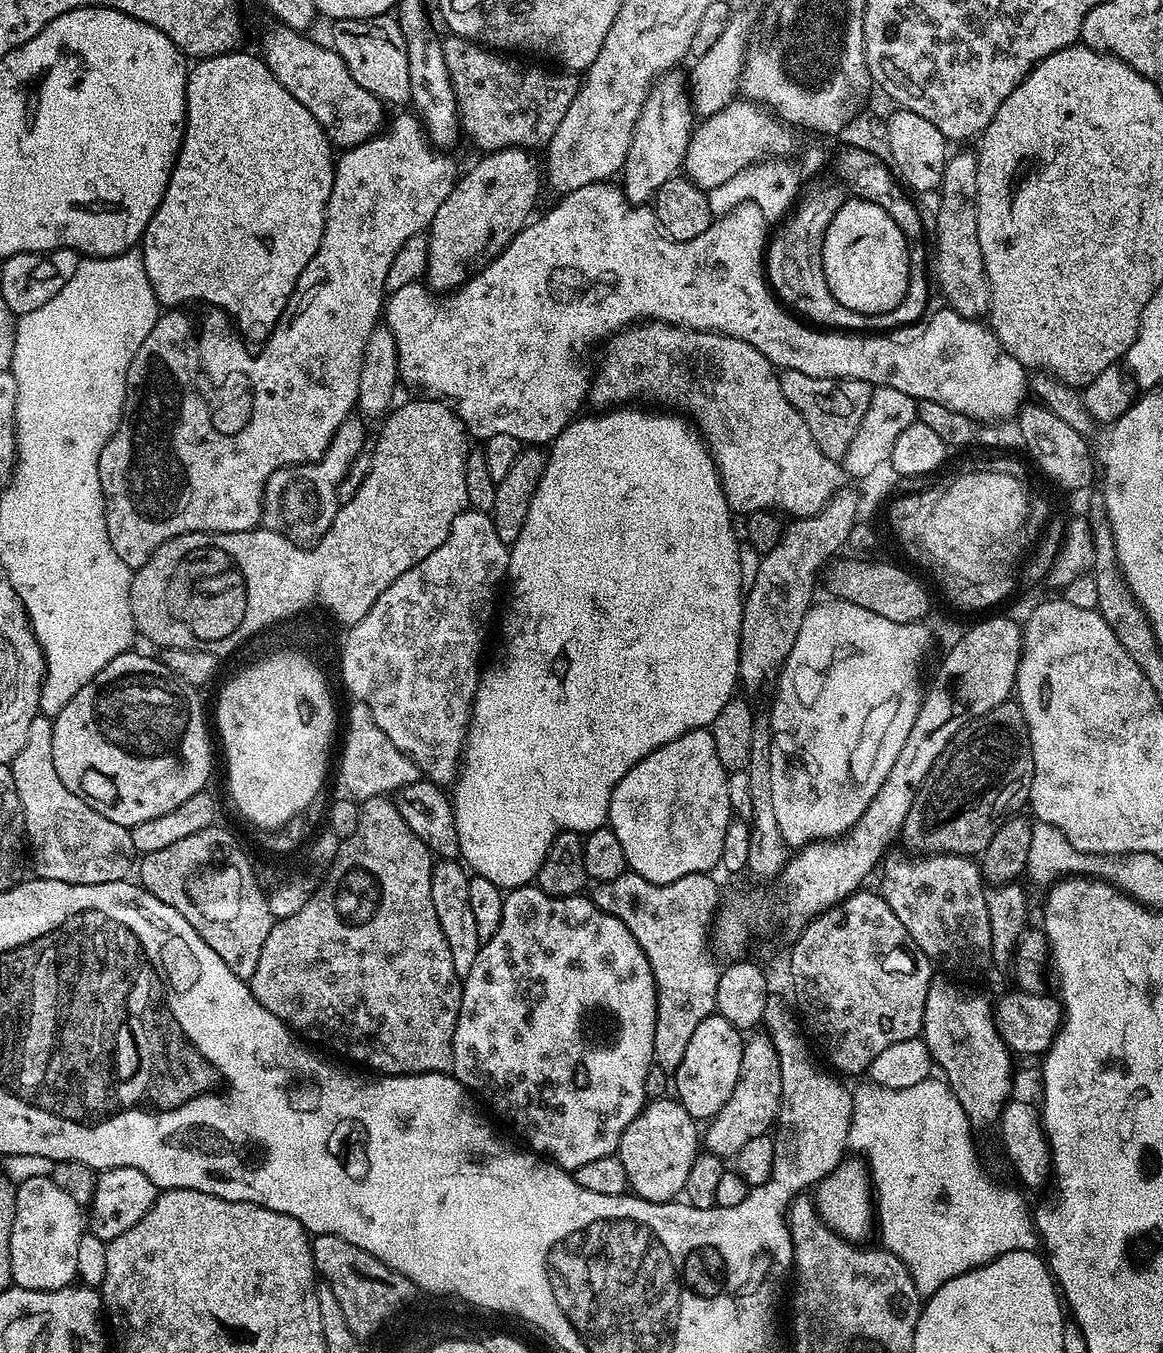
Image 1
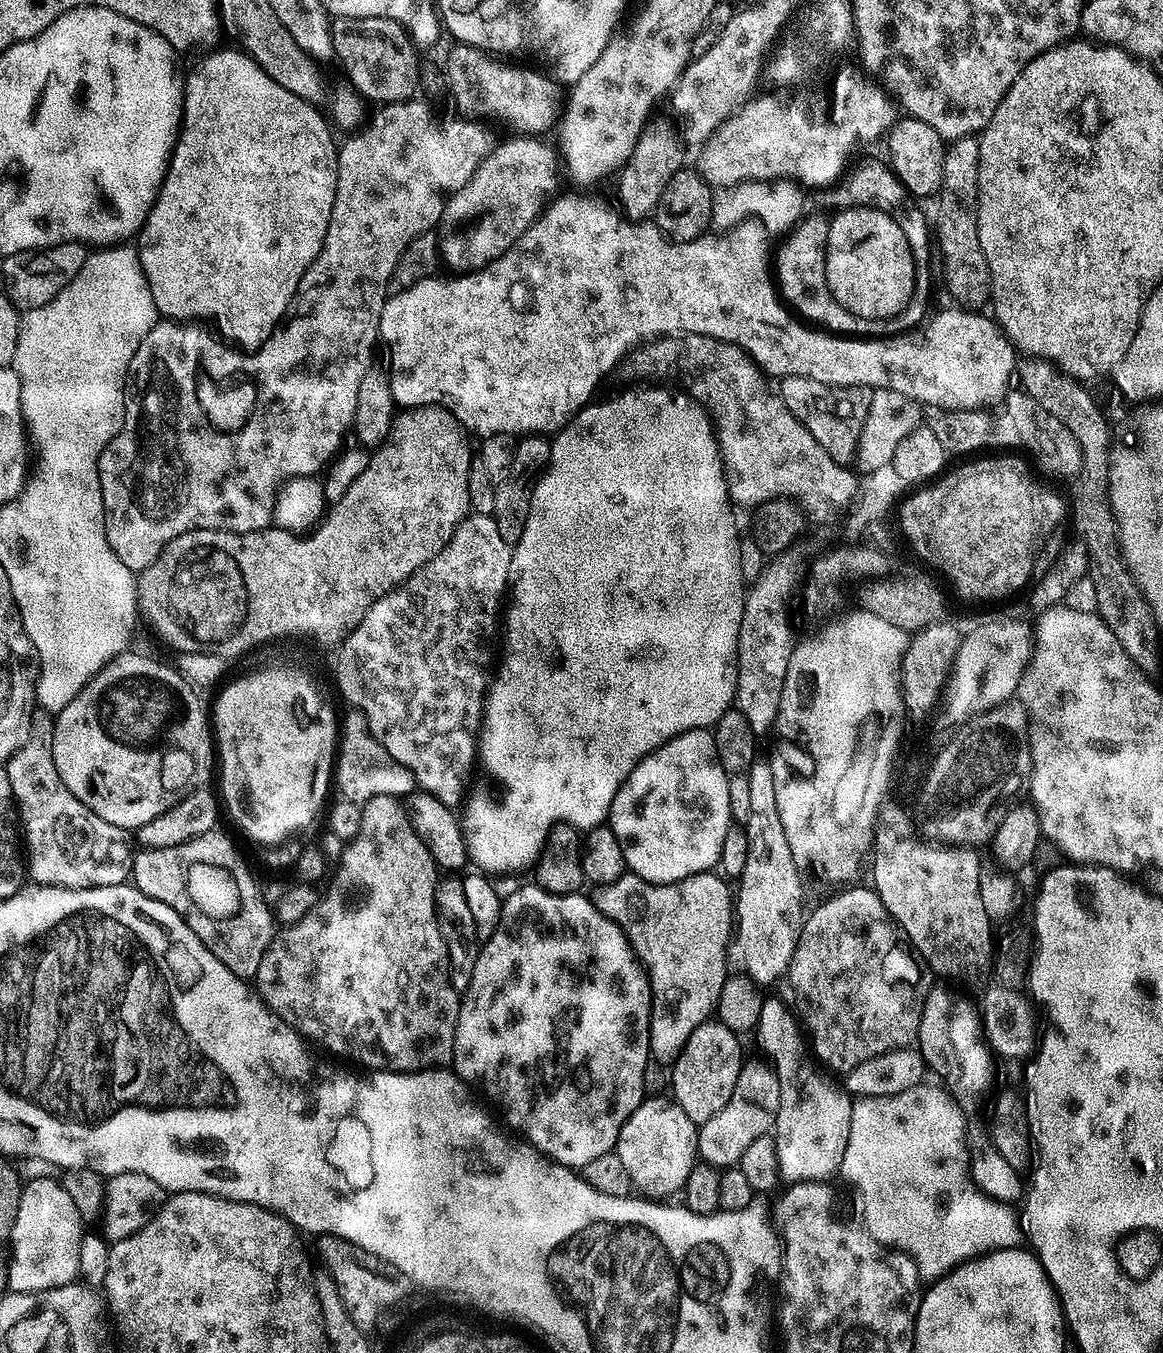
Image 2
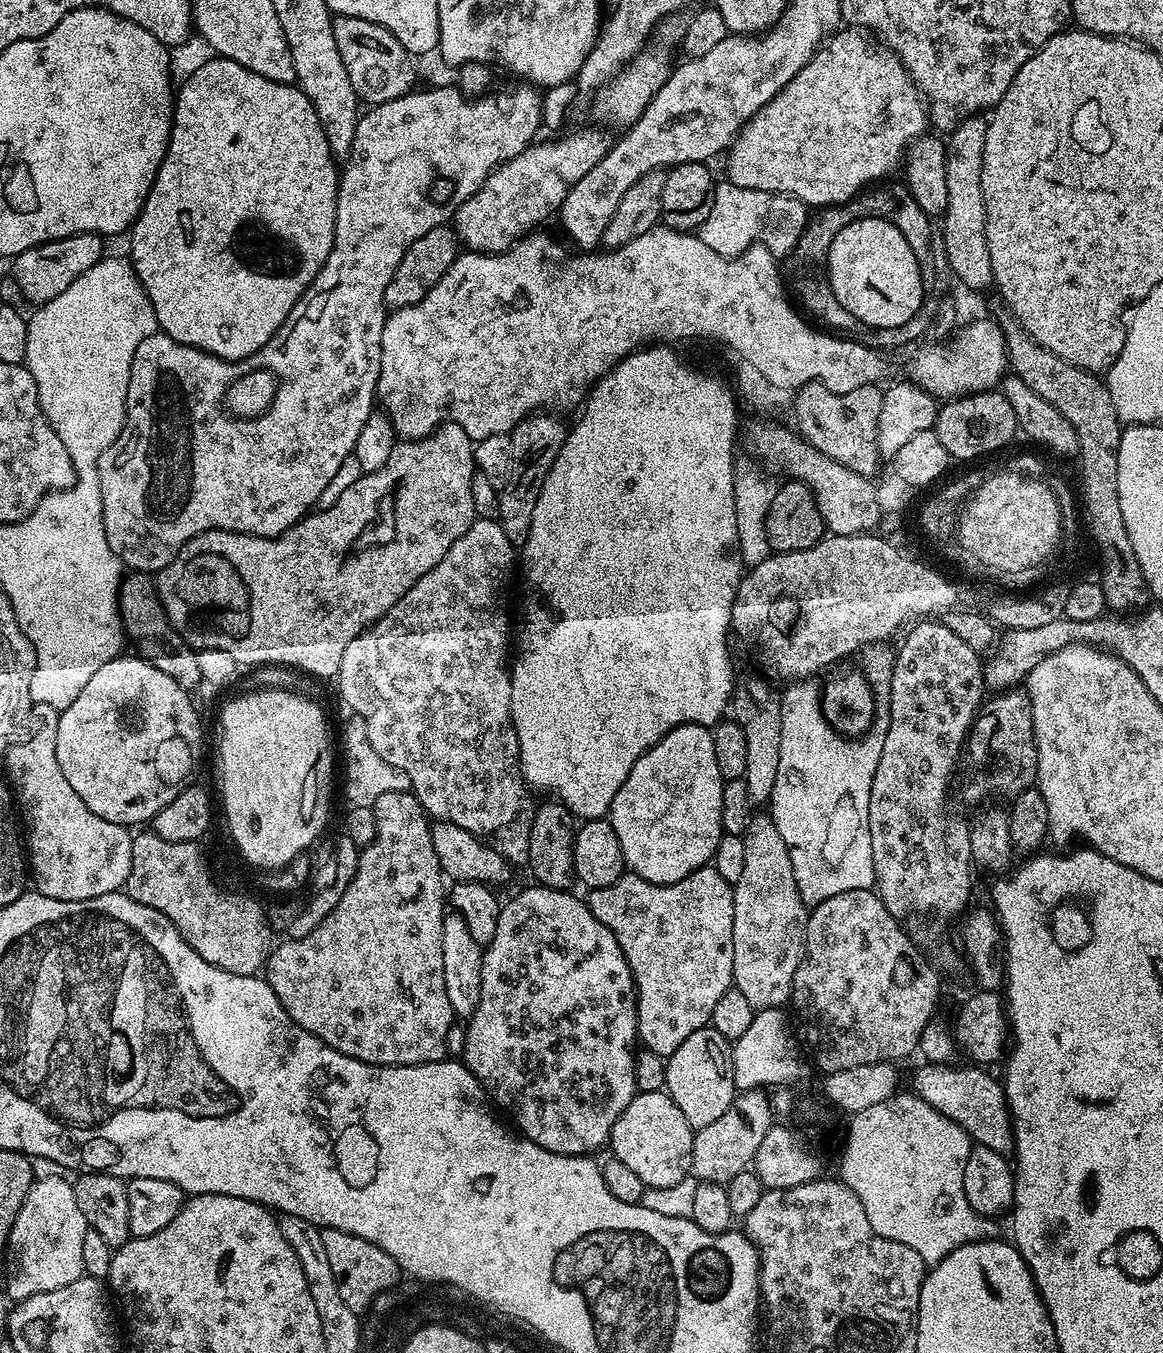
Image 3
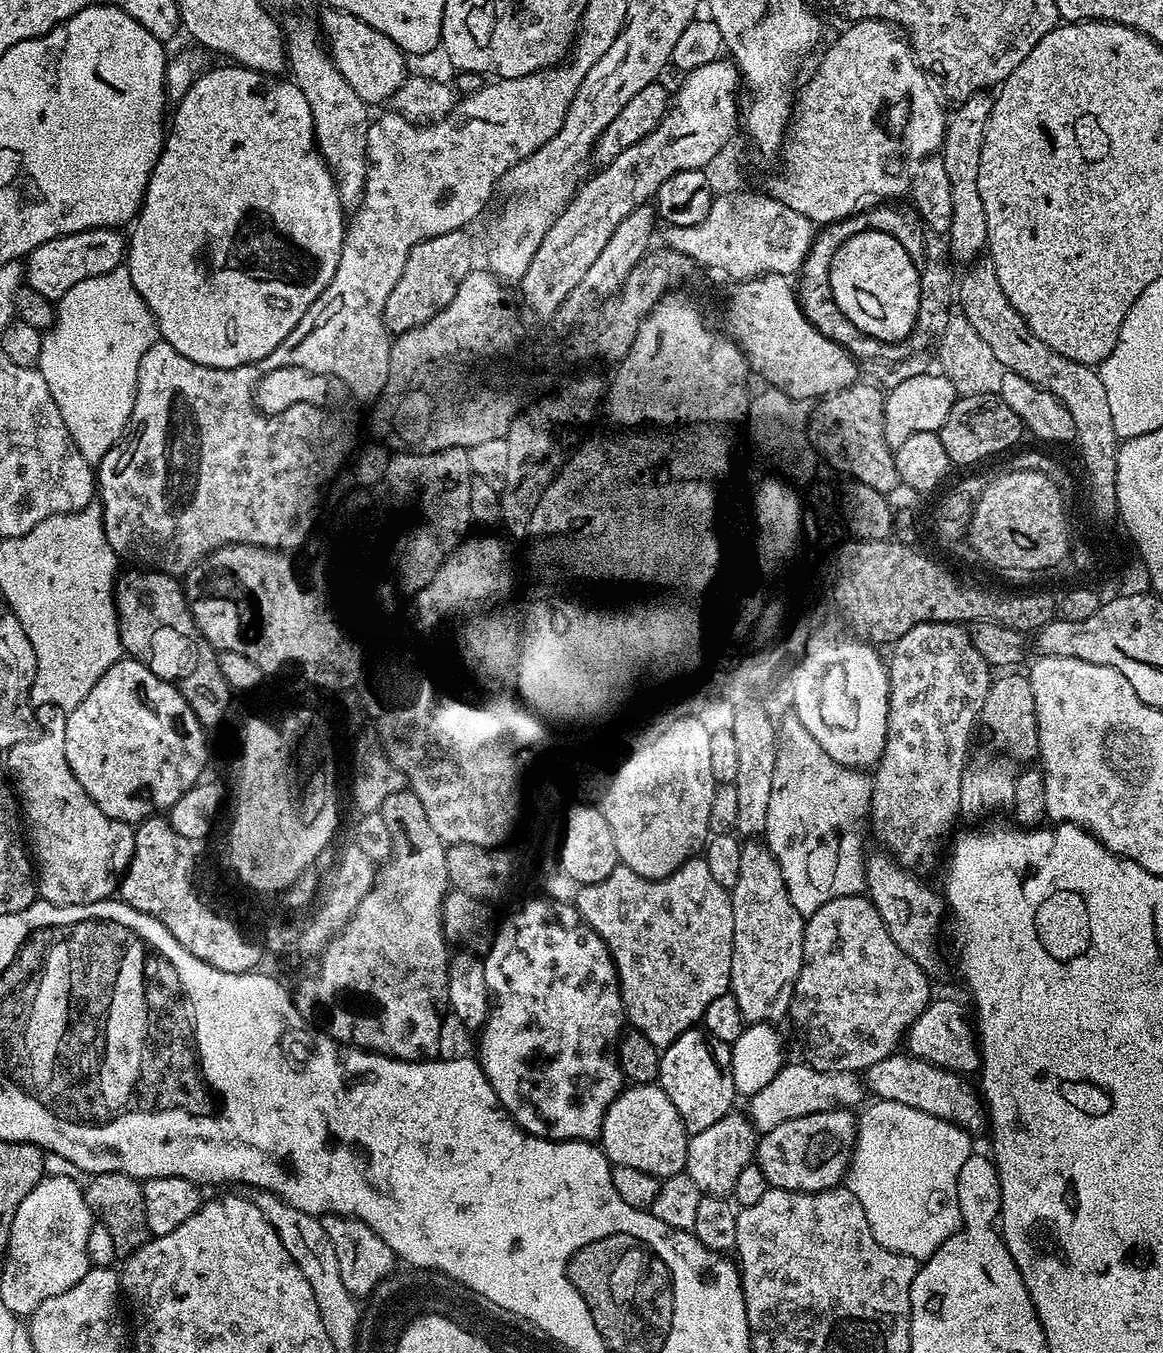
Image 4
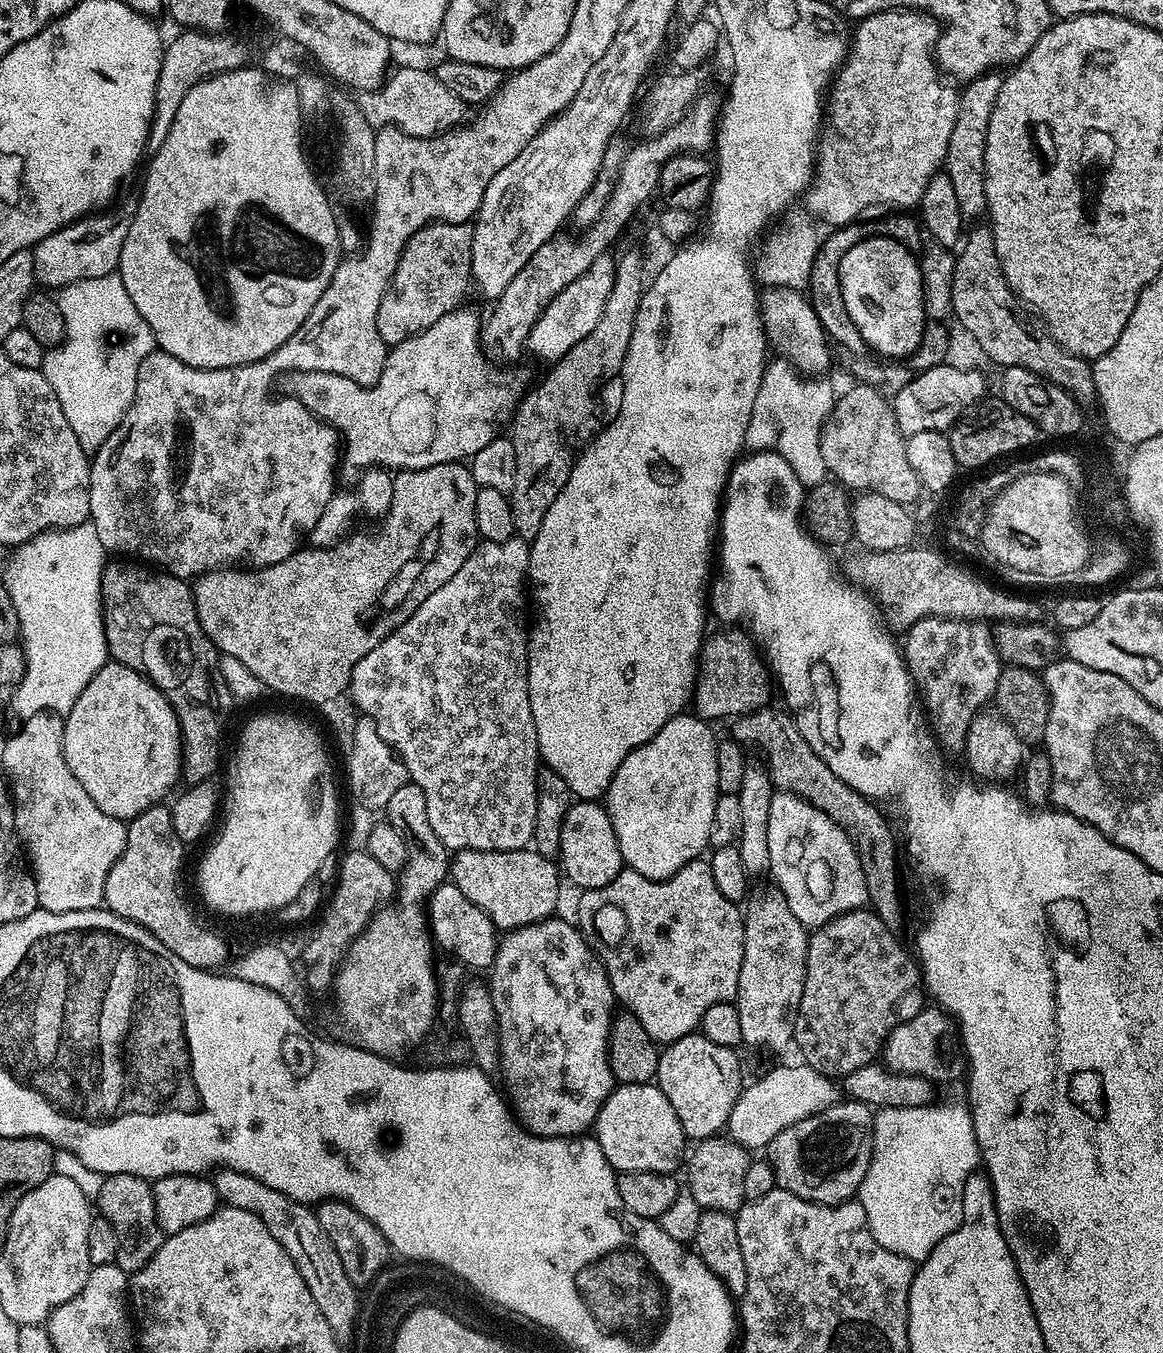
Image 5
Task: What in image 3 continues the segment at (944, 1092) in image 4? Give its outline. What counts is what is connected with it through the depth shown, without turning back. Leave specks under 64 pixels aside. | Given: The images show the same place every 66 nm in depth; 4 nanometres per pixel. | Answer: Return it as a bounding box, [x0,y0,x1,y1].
[911,1063,1013,1154]

